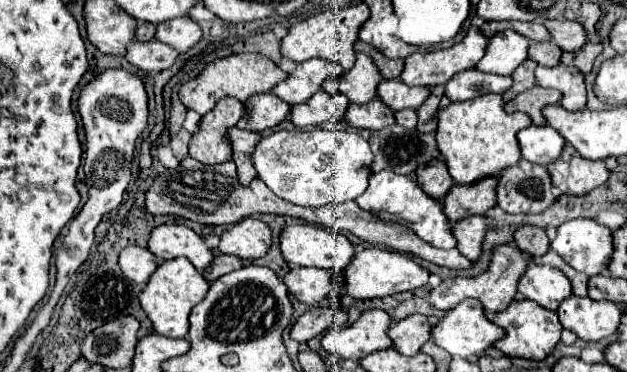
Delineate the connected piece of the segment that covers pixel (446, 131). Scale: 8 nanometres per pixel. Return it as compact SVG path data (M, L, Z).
M484 94L466 102L452 102L438 112L436 142L446 158L448 170L456 184L472 184L488 176L500 176L506 168L522 160L516 134L530 126L530 116L522 112L504 112L500 94Z

